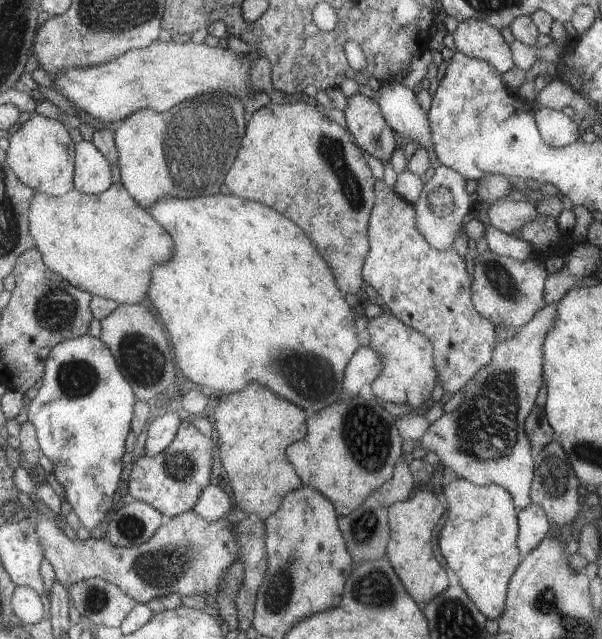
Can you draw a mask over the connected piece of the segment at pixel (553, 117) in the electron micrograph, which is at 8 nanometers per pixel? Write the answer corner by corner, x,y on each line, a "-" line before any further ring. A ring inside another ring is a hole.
539,108
534,111
534,118
539,136
547,146
553,148
567,146
577,138
577,126
569,118
565,118
562,111

